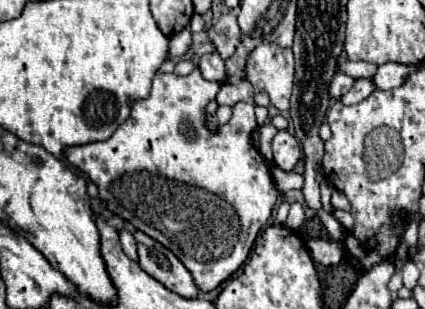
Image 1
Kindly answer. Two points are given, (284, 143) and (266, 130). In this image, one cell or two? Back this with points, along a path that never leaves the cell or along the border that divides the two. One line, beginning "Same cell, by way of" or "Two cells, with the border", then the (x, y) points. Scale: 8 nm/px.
Two cells, with the border (273, 164), (274, 156), (271, 149), (271, 144), (272, 140), (274, 139), (274, 136), (276, 136), (276, 134), (279, 131)

